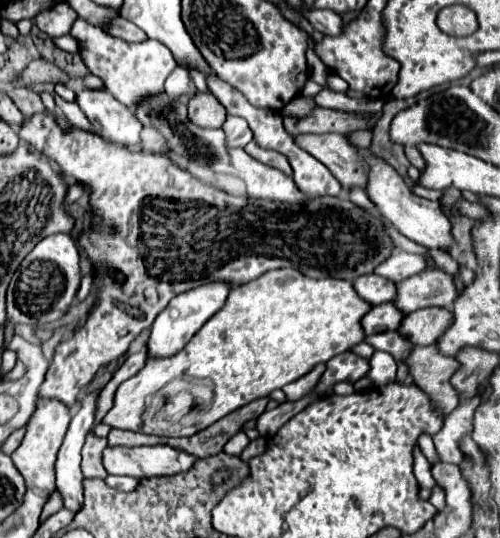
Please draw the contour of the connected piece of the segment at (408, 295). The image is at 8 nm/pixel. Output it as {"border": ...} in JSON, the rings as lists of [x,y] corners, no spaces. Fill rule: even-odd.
{"border":[[[428,269],[396,285],[394,305],[406,315],[426,307],[448,307],[448,299],[454,303],[456,297],[452,277],[440,269]]]}

